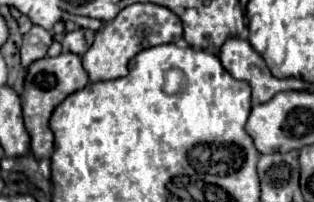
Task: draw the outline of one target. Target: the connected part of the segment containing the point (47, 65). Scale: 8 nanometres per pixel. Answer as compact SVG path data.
M62 52L60 56L54 56L54 58L44 56L28 66L28 72L22 82L22 96L24 96L22 108L24 108L24 126L30 134L30 150L38 160L50 158L54 150L54 134L48 126L52 110L66 96L70 96L76 90L82 90L86 84L88 84L88 74L82 66L82 60L78 54L72 54L72 52Z

